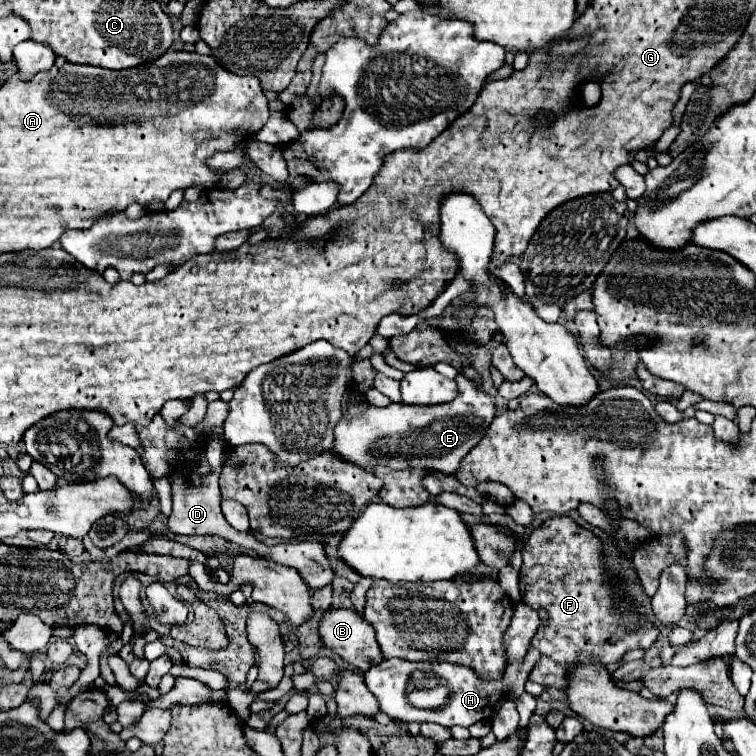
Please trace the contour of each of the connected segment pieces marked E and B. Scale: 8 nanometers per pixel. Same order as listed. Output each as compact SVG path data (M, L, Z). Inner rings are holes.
M462 373L456 375L458 395L440 405L402 405L370 407L356 419L340 419L336 425L334 453L356 463L368 471L376 465L390 465L392 469L428 467L442 473L454 473L460 459L484 437L488 425L496 417L494 399Z
M328 609L328 611L324 611L318 631L320 631L322 643L326 649L330 649L334 655L342 657L344 661L348 661L350 665L354 665L362 671L366 671L368 667L374 667L376 663L380 663L380 659L384 659L378 643L376 643L376 635L372 631L372 625L366 623L352 609Z

